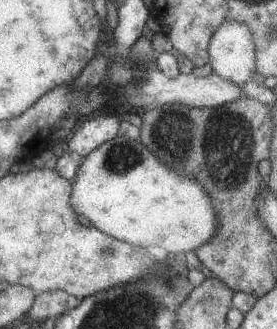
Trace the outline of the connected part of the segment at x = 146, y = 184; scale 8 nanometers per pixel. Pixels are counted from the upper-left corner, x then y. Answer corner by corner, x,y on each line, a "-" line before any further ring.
121,134
104,141
85,155
74,175
69,200
70,209
76,215
88,219
90,225
98,231
136,247
161,247
172,255
183,255
198,245
204,245
210,241
210,237
214,237
218,227
210,197
198,181
186,175
178,175
174,169
162,165
139,139
130,141

